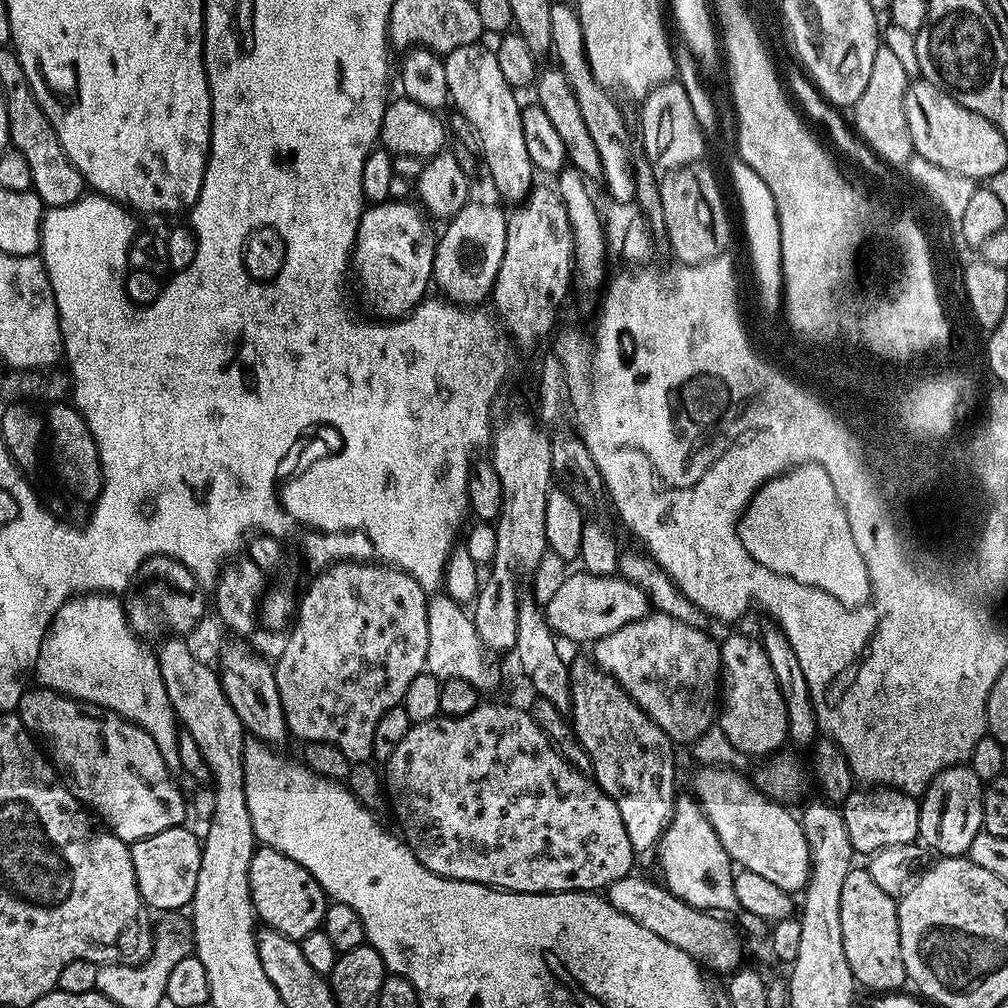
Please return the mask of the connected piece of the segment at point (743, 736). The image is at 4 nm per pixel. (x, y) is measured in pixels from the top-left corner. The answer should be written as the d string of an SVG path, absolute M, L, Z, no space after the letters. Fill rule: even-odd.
M755 635L726 637L720 644L720 662L723 708L718 727L734 742L736 749L749 758L767 758L779 753L788 740L786 706L774 670L770 670L770 658L766 658L759 639Z

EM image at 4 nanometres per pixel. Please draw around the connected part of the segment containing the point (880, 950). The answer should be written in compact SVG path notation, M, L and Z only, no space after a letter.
M853 866L842 882L842 950L846 950L846 962L850 962L857 985L865 984L876 994L905 987L908 975L902 962L897 897L879 888L864 866Z

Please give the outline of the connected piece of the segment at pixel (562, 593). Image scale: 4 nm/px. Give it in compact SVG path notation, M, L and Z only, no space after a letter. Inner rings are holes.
M585 570L577 571L570 573L553 590L552 597L546 603L548 625L557 637L595 642L606 634L614 634L614 630L622 630L622 626L649 615L648 595L638 586L634 586L634 582L619 574L599 576Z

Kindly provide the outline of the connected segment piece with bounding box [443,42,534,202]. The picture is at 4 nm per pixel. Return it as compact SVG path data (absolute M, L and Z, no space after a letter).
M477 42L462 46L443 57L446 86L451 103L456 103L455 111L465 116L478 134L482 162L484 158L484 164L492 175L492 184L501 196L499 199L520 202L534 187L534 169L526 150L526 138L522 138L522 104L516 101L517 93L508 85L506 78L502 78L495 51L482 45Z

